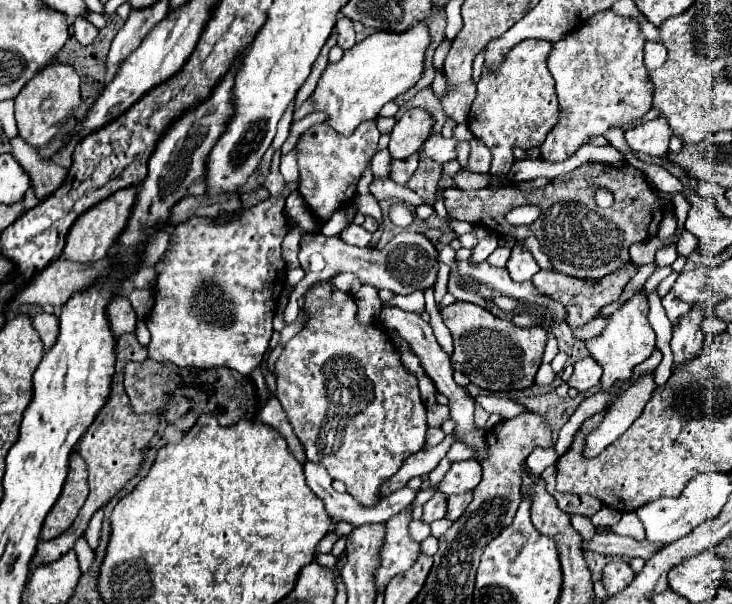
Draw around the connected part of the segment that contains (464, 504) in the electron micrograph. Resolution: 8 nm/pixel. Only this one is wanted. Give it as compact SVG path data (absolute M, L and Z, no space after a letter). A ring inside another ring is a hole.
M473 491L468 492L468 494L462 494L462 496L446 496L446 504L448 504L446 518L448 518L450 522L458 520L458 516L462 516L472 499Z

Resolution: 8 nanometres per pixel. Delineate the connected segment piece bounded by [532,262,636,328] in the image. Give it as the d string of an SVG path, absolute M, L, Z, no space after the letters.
M628 262L624 268L620 268L618 272L612 272L608 276L604 276L602 280L590 284L586 280L578 280L578 278L572 278L572 276L564 276L560 272L544 272L540 270L534 278L532 278L532 284L536 286L536 292L542 294L542 296L548 296L556 302L560 302L564 308L566 308L566 324L570 328L578 328L578 326L584 326L588 322L592 322L600 310L606 306L606 304L612 304L614 300L618 300L618 296L622 294L622 288L626 286L626 282L636 274L636 266L632 262Z

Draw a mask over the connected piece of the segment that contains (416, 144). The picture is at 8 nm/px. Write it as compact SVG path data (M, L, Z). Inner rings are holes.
M420 108L408 110L396 122L390 134L390 144L388 144L390 156L396 160L406 160L408 156L416 154L420 146L426 142L426 138L430 136L432 124L434 120L426 110L420 110Z

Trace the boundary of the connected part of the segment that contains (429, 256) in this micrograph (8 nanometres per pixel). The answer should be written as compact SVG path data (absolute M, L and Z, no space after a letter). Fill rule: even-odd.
M402 232L394 236L384 250L372 250L372 248L356 248L350 244L344 244L338 236L326 238L322 234L302 234L300 242L300 266L306 272L306 276L294 286L292 298L290 298L290 308L296 304L300 296L318 280L328 280L330 276L338 272L354 272L360 282L370 284L378 290L386 288L392 294L410 294L416 290L426 290L436 282L436 272L438 272L438 252L434 244L424 236L424 234L414 234L414 232Z

